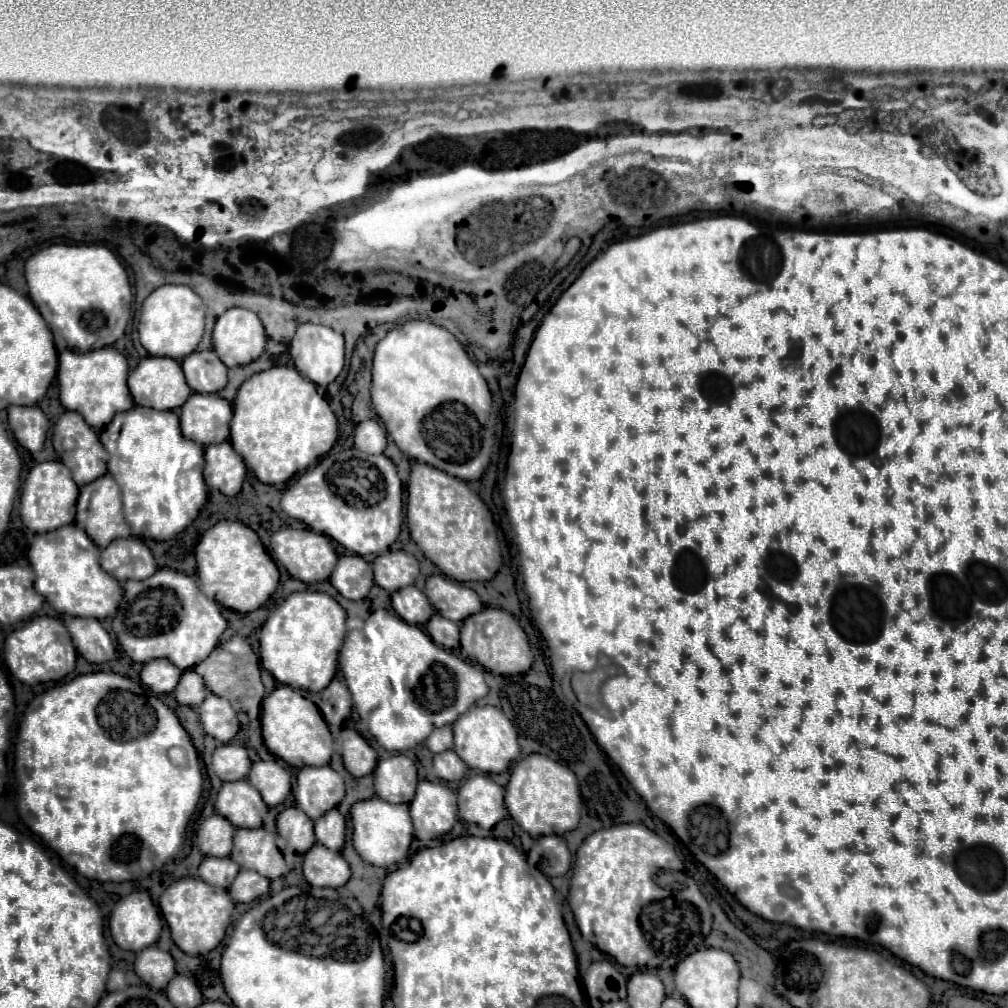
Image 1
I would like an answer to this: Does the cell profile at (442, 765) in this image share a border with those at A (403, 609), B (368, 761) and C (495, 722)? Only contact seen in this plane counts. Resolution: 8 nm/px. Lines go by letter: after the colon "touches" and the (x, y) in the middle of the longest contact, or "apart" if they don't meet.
A: apart
B: apart
C: touches (461, 759)

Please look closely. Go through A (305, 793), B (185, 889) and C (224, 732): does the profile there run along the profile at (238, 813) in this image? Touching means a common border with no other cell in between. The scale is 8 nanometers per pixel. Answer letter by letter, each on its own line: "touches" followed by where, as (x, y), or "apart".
A: apart
B: apart
C: apart

